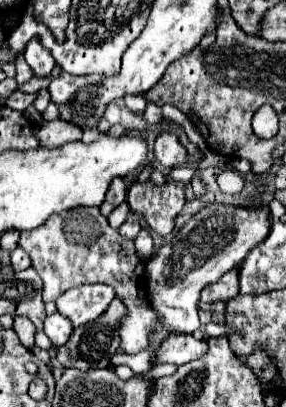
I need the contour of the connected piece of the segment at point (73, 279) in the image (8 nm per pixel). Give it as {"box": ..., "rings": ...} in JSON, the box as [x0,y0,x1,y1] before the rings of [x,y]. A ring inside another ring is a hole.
{"box":[18,214,158,354],"rings":[[[54,214],[36,230],[26,230],[20,233],[18,245],[32,258],[32,268],[40,274],[44,282],[44,302],[56,300],[68,288],[80,284],[108,284],[116,290],[116,296],[126,300],[130,310],[128,318],[122,320],[120,326],[120,346],[128,354],[136,354],[144,350],[150,342],[150,336],[158,326],[158,312],[148,304],[148,292],[144,286],[144,264],[136,254],[134,240],[122,238],[120,232],[108,224],[102,226],[100,236],[96,238],[66,238],[66,216]]]}

